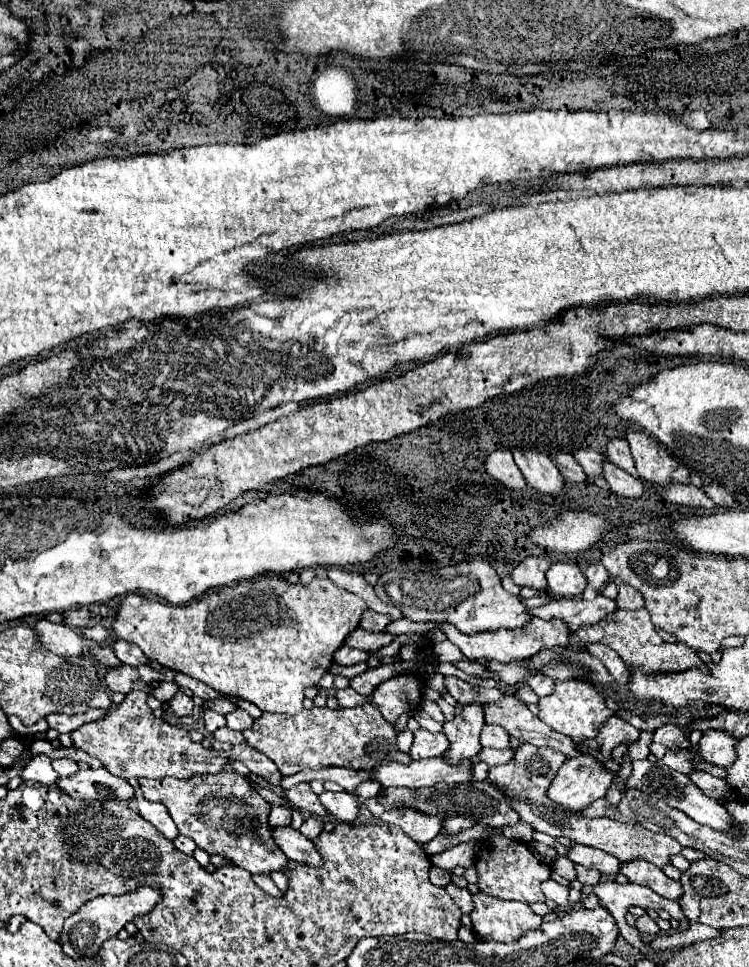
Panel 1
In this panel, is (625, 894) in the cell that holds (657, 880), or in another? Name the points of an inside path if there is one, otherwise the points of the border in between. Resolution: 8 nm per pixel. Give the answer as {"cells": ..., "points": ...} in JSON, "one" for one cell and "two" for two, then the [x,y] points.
{"cells":"two","points":[[631,882],[647,886],[661,897],[665,897],[665,899],[679,902]]}

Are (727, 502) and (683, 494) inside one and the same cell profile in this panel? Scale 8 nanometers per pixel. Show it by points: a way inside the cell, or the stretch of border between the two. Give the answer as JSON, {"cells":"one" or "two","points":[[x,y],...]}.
{"cells":"two","points":[[702,488],[704,489],[704,492],[707,493],[707,495],[715,502],[716,509]]}

